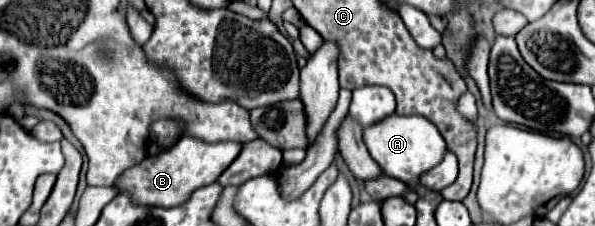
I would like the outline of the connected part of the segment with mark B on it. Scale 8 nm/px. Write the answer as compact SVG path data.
M182 136L172 148L148 158L144 158L142 164L132 166L120 176L120 182L116 182L118 192L130 190L134 202L150 204L150 206L178 206L180 202L186 202L192 190L216 182L216 178L234 162L234 158L240 154L242 144L240 142L202 142L194 136Z

